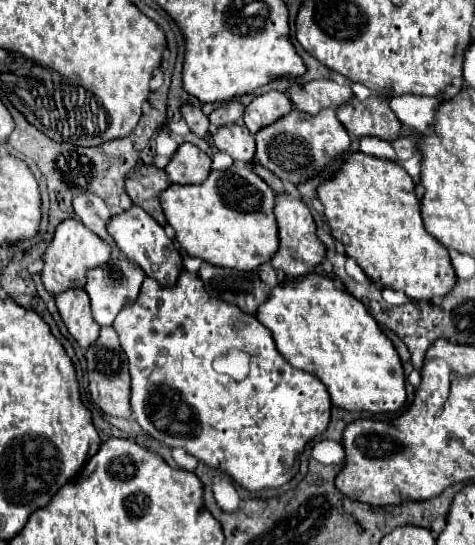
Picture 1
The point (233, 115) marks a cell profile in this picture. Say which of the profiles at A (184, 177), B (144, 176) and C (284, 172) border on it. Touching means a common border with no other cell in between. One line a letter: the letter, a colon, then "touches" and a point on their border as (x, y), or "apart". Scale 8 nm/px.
A: apart
B: apart
C: apart

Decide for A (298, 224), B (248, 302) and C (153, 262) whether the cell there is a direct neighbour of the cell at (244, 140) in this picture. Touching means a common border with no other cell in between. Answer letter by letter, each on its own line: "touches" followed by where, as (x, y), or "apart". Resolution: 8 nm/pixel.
A: apart
B: apart
C: apart

